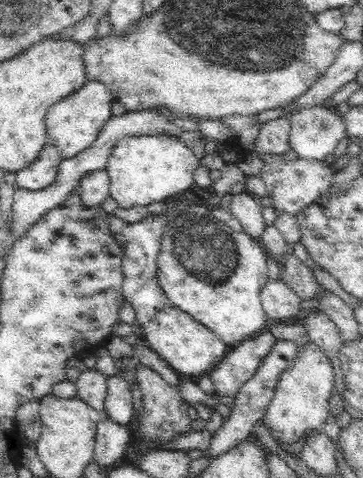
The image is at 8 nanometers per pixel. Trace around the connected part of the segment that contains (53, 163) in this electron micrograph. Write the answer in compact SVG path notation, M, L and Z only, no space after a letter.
M51 139L46 140L39 158L27 169L17 173L17 184L20 189L39 191L53 184L60 168L60 153Z

